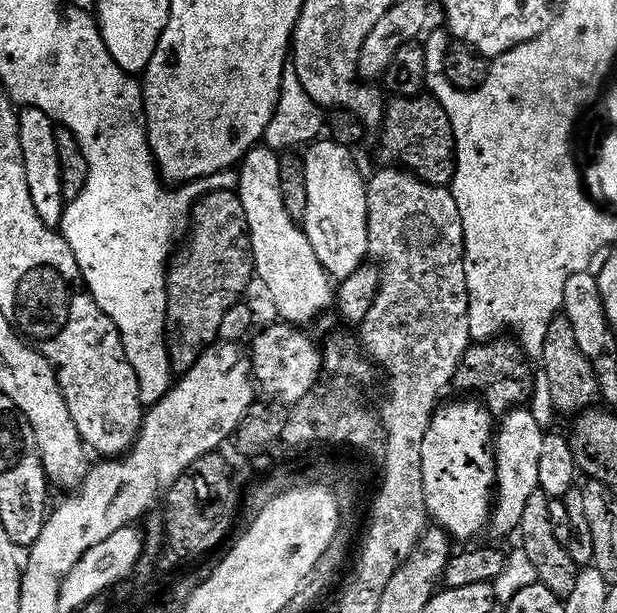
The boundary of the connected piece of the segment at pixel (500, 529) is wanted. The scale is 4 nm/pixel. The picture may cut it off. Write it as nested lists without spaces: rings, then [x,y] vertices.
[[[516,406],[503,417],[504,425],[499,425],[498,435],[494,440],[494,455],[496,458],[496,486],[494,489],[494,507],[490,521],[491,531],[500,536],[508,536],[519,529],[522,516],[525,513],[526,502],[530,494],[540,487],[538,478],[538,458],[542,458],[542,446],[546,435],[545,429],[540,429],[536,416],[527,412],[527,407]]]

